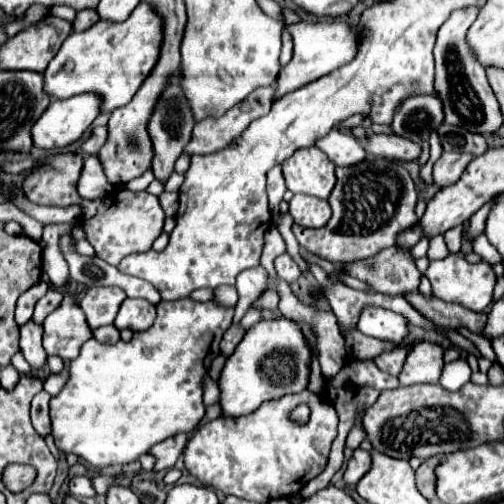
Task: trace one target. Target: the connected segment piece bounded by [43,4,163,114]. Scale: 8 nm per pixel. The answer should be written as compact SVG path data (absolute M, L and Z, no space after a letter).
M139 4L131 12L131 16L125 22L119 22L119 24L99 20L89 30L73 32L73 34L67 36L67 40L59 48L57 56L49 62L47 70L43 72L43 90L49 98L55 98L55 100L65 100L65 98L71 98L71 96L77 96L77 94L93 92L101 98L101 106L99 106L101 114L113 112L115 108L131 102L133 94L139 90L139 84L145 80L145 76L155 66L157 56L159 56L161 36L163 36L161 34L161 18L151 10L149 4Z

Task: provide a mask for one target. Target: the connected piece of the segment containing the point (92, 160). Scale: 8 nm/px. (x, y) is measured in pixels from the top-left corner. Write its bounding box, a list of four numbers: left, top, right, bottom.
[77,156,113,200]

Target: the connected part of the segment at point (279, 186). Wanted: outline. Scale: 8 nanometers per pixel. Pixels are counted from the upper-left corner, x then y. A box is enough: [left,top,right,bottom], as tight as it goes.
[267,166,285,212]

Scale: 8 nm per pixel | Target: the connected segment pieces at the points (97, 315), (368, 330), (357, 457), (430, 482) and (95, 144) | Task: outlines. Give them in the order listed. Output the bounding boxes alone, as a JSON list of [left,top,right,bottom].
[[79,288,127,330],[357,306,409,344],[343,448,373,484],[417,456,439,500],[81,126,107,154]]

